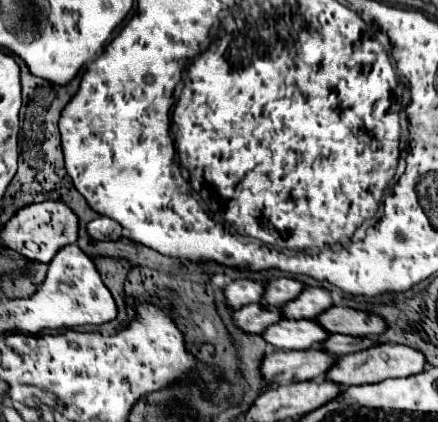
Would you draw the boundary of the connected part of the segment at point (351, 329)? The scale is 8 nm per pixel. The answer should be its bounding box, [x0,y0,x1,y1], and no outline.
[316,306,386,336]

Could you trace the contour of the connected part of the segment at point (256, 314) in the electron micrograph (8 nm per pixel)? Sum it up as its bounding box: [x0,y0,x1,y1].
[232,304,280,334]

